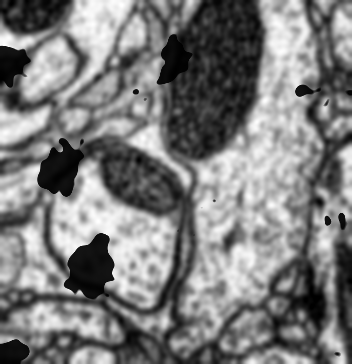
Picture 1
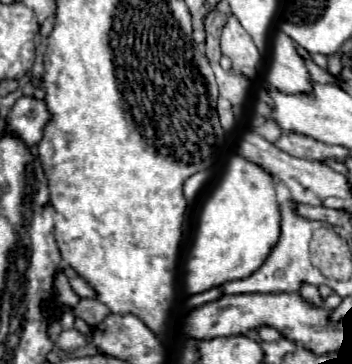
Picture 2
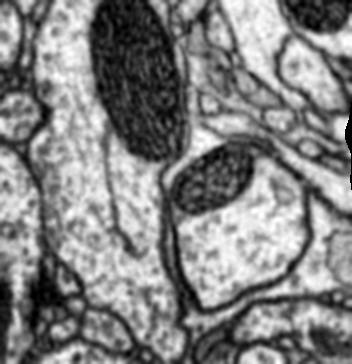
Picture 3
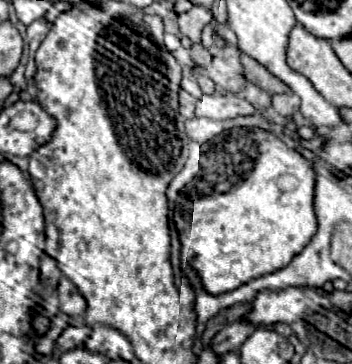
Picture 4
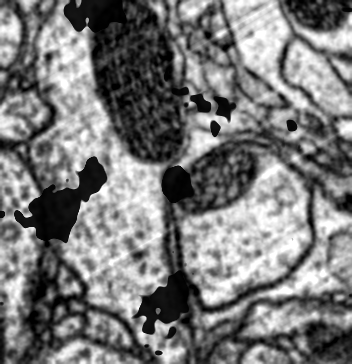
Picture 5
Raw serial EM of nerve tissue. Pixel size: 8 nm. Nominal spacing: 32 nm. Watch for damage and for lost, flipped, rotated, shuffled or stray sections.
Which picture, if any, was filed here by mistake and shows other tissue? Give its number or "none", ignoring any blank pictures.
none

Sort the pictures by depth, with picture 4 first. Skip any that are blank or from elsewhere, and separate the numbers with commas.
4, 5, 3, 1, 2

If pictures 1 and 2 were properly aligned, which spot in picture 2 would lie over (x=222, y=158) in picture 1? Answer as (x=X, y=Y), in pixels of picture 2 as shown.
(x=156, y=166)

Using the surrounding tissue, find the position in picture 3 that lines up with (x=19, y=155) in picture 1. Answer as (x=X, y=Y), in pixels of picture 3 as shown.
(x=332, y=155)

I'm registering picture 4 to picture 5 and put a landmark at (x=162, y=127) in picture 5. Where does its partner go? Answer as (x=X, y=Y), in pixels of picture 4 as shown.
(x=162, y=140)

